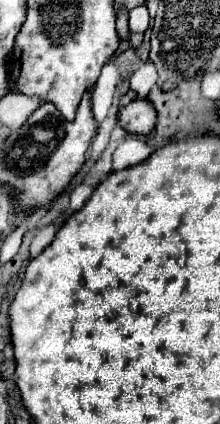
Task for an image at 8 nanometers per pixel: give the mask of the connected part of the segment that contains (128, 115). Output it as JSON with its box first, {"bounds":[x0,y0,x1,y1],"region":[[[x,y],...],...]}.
{"bounds":[118,98,156,134],"region":[[[136,98],[130,102],[126,108],[120,110],[118,114],[118,124],[128,132],[128,134],[150,134],[156,124],[156,110],[148,100]]]}

